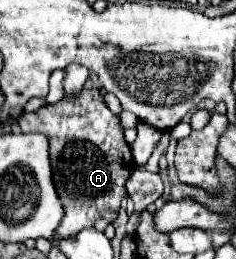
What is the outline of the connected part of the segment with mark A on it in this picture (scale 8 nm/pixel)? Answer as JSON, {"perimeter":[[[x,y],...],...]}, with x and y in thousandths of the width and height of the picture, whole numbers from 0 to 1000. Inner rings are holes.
{"perimeter":[[[373,309],[356,340],[331,363],[271,371],[246,402],[195,402],[153,432],[102,432],[76,456],[76,479],[93,510],[169,510],[212,541],[212,610],[220,610],[220,664],[229,664],[229,710],[246,734],[246,757],[271,788],[271,849],[246,880],[254,919],[297,919],[331,903],[356,880],[390,880],[415,842],[441,842],[458,857],[483,857],[508,811],[508,772],[534,757],[534,687],[559,672],[568,618],[551,564],[525,541],[525,486],[508,479],[500,440],[466,432],[466,417],[441,394],[441,371],[424,347]]]}

